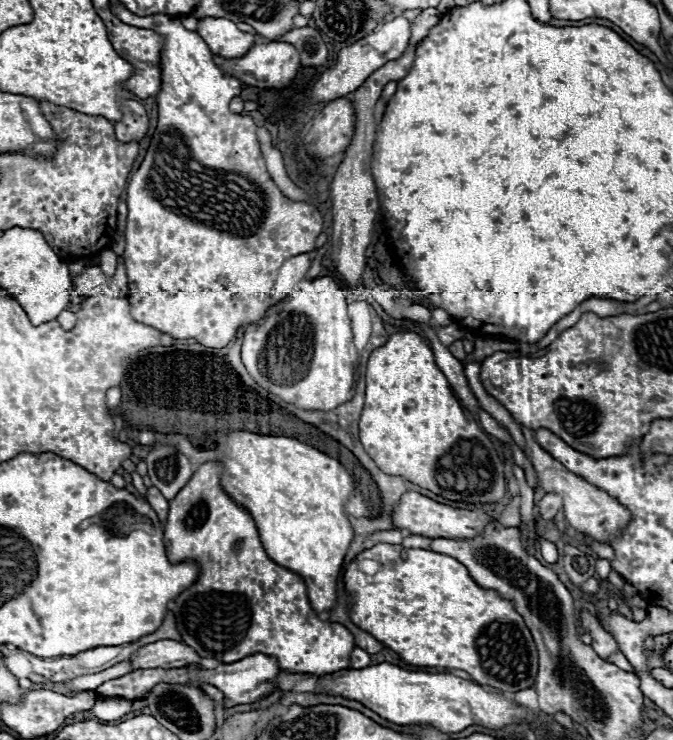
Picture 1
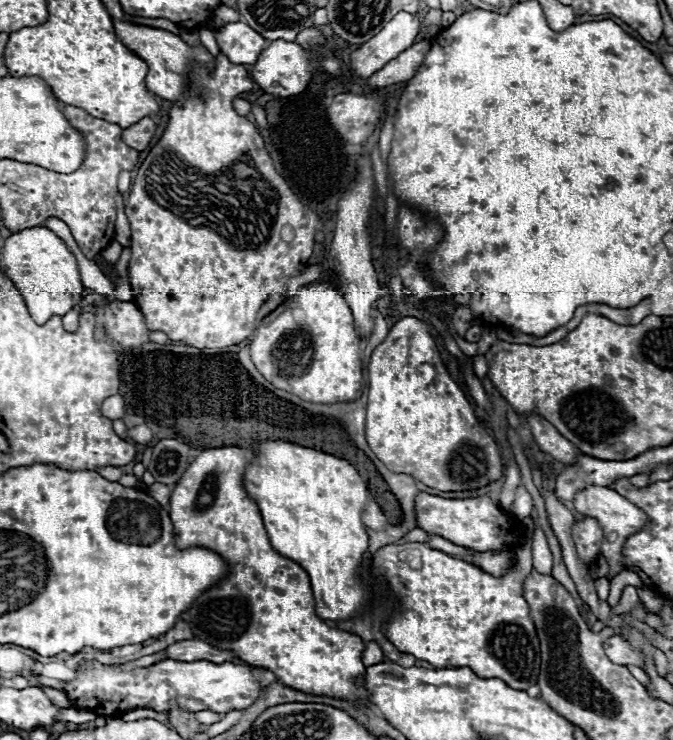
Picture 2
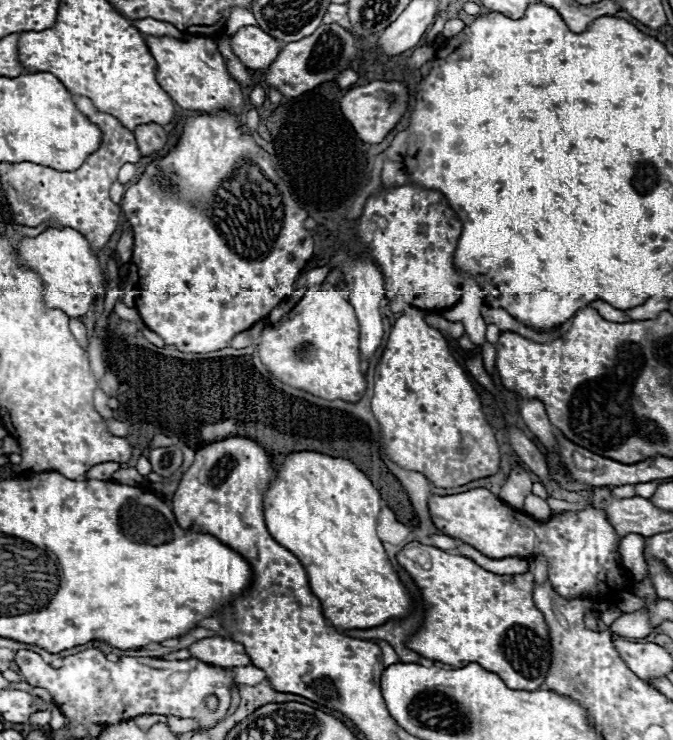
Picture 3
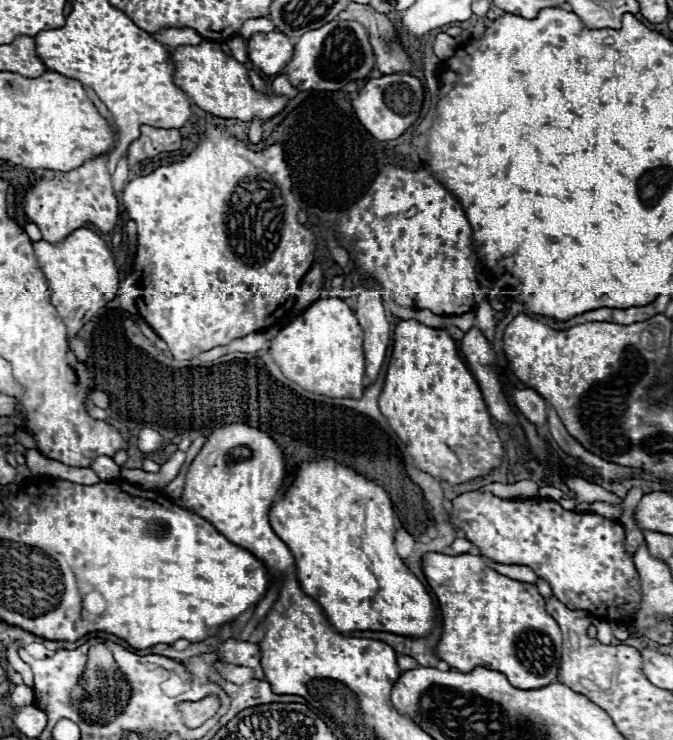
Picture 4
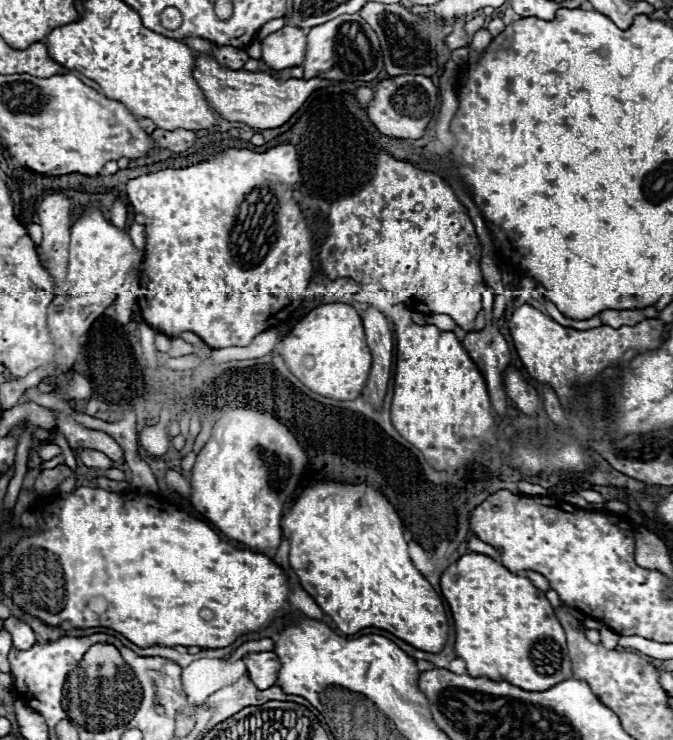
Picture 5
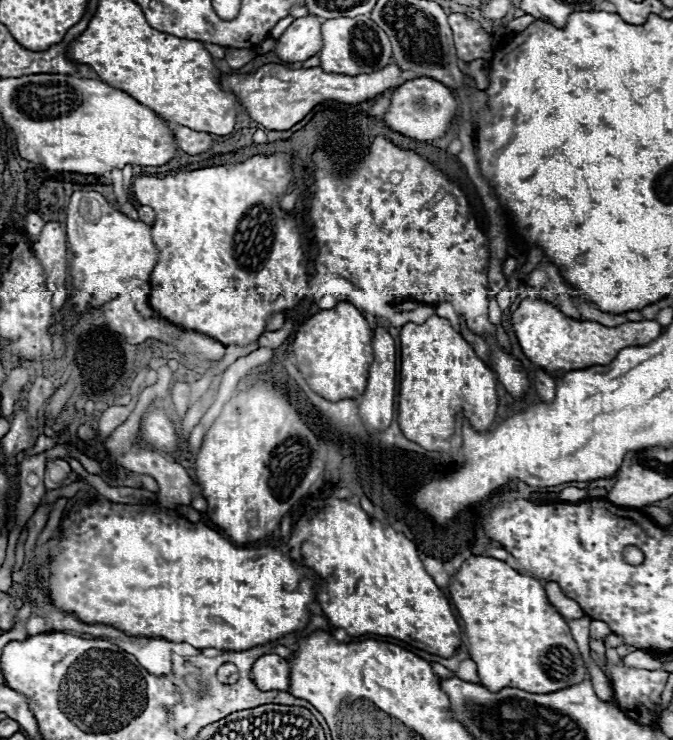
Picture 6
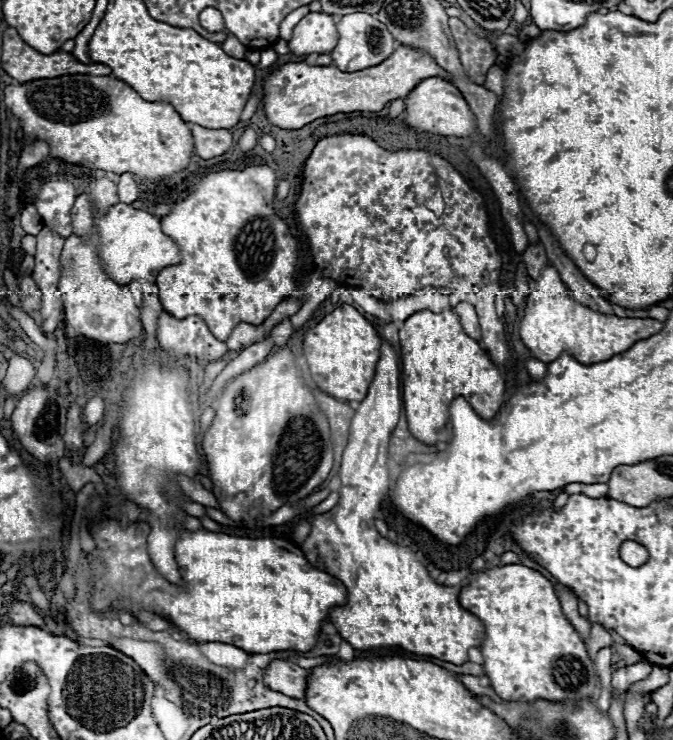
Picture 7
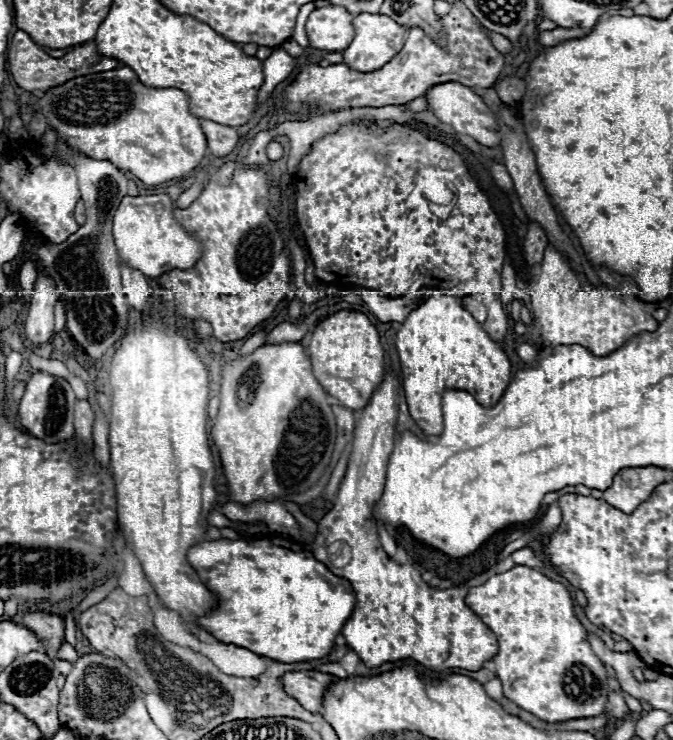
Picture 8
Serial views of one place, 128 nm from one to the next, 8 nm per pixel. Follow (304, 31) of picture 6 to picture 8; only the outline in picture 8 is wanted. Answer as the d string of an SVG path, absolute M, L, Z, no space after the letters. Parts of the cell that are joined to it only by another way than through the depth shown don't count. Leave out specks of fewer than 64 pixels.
M344 6L316 8L306 22L312 48L326 52L346 50L354 40L354 18L356 14L348 12Z

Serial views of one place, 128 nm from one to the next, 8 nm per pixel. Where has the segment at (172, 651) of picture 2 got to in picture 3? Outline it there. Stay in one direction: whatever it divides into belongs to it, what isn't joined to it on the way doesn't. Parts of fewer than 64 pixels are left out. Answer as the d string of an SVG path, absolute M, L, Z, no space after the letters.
M204 638L192 644L188 650L194 658L222 668L234 668L252 662L240 642L226 638Z

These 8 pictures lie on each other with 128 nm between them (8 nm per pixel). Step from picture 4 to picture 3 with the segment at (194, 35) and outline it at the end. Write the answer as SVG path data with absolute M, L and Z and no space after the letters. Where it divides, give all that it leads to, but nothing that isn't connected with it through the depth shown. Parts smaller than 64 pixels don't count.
M152 18L130 20L130 22L132 22L132 26L136 26L144 36L156 36L156 38L170 36L170 38L176 38L176 40L184 40L184 32L180 32L178 28L174 28L174 26L168 24L168 22L158 22L158 20L152 20Z

